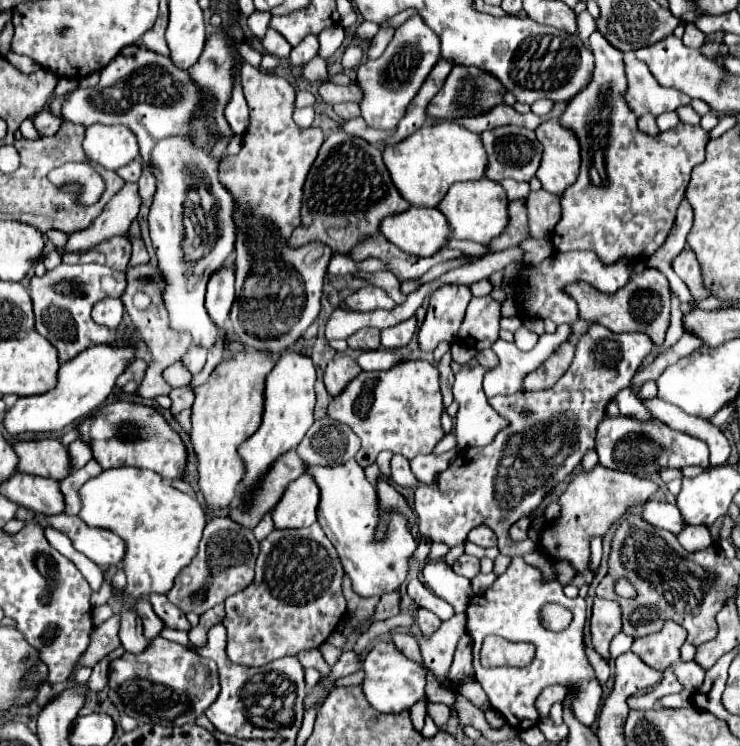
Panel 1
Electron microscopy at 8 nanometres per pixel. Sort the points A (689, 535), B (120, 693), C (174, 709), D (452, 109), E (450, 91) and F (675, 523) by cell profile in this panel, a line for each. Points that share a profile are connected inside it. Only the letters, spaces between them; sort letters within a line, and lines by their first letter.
A
B C
D E
F

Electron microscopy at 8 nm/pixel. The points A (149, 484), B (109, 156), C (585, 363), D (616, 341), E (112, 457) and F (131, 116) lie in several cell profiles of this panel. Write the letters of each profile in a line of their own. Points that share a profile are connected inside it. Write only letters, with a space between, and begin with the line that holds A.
A
B
C D
E
F

